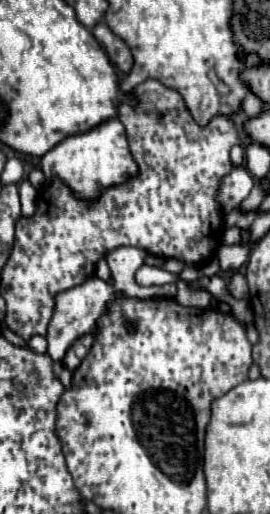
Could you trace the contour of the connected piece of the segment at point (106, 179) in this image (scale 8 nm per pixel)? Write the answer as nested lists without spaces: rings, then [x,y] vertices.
[[[116,118],[91,128],[89,132],[67,136],[41,158],[41,170],[47,180],[59,178],[61,182],[67,182],[79,198],[95,198],[103,186],[125,182],[131,174],[137,174],[137,166],[129,154],[125,128]]]

